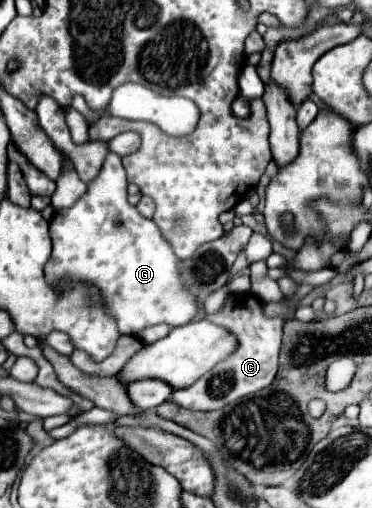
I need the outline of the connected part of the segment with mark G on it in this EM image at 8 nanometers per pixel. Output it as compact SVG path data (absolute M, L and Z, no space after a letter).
M109 153L103 161L99 175L87 183L85 195L71 207L59 211L51 225L49 233L53 239L53 253L45 267L45 275L49 283L57 283L59 279L69 277L71 281L89 281L95 283L103 291L103 299L117 319L117 327L123 335L137 335L141 329L157 323L167 323L169 327L189 323L197 313L197 299L179 283L175 253L171 245L163 239L159 227L153 221L139 215L139 211L127 201L127 177L121 165L121 157Z

